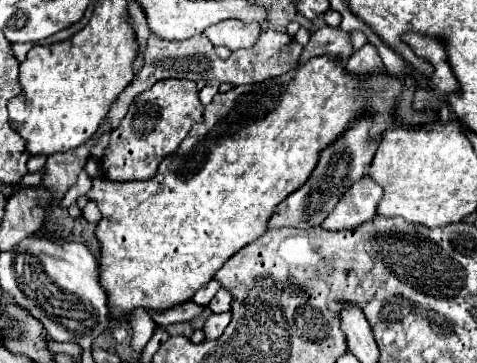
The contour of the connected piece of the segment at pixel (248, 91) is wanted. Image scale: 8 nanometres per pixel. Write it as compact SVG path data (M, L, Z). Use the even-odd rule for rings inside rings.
M418 32L402 34L402 42L408 44L414 54L434 66L434 72L428 78L420 74L426 80L426 86L420 86L418 76L412 72L400 72L398 76L392 76L380 70L368 78L354 78L354 74L350 74L336 58L310 58L306 64L282 76L268 78L262 84L242 84L234 86L226 94L218 94L214 102L206 106L204 122L190 130L176 154L162 160L154 178L128 184L92 178L92 188L86 196L88 200L96 202L104 216L98 222L96 236L102 244L100 282L110 298L112 314L130 314L140 306L146 310L166 310L190 300L190 294L194 294L198 286L210 282L216 270L220 270L232 254L266 232L266 222L270 220L270 214L274 214L276 206L310 178L318 164L320 152L332 146L346 130L350 130L358 114L370 114L374 118L370 128L372 140L380 140L382 134L394 126L394 114L404 88L402 82L408 76L418 84L412 108L416 112L430 110L438 114L440 106L448 104L446 98L460 92L458 80L446 58L446 46L442 40L422 36Z

